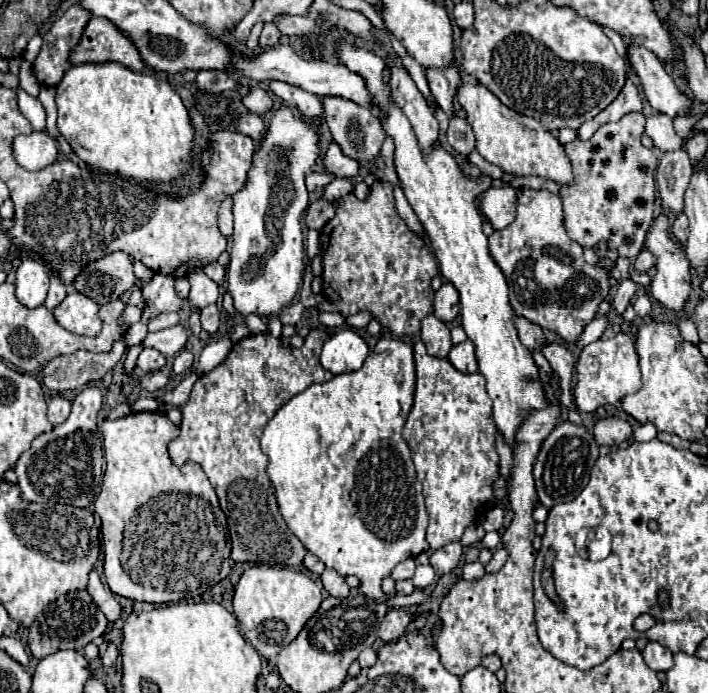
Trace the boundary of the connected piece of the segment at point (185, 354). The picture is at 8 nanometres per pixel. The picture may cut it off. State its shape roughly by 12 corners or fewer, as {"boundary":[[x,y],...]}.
{"boundary":[[182,349],[174,357],[174,373],[184,375],[192,367],[192,353]]}

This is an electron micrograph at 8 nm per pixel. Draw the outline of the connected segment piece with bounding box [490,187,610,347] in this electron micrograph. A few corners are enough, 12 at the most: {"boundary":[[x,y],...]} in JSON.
{"boundary":[[520,189],[490,235],[514,313],[574,347],[608,271],[568,237],[560,197]]}

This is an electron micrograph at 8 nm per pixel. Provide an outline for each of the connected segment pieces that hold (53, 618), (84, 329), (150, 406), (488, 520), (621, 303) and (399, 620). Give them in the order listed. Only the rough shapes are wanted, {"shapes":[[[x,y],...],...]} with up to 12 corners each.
{"shapes":[[[70,591],[32,623],[34,659],[82,651],[108,629],[88,591]],[[72,291],[54,307],[76,335],[98,335],[98,305]],[[138,397],[130,407],[134,411],[158,411],[162,401]],[[494,505],[480,525],[484,531],[500,531],[504,509]],[[632,279],[620,281],[614,311],[622,315],[636,295],[638,287]],[[404,609],[388,611],[378,627],[384,643],[404,635],[412,615]]]}

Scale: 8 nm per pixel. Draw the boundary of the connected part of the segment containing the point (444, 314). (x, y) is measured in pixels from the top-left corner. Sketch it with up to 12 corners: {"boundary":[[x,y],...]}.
{"boundary":[[444,283],[434,295],[434,315],[452,323],[460,313],[458,291]]}

